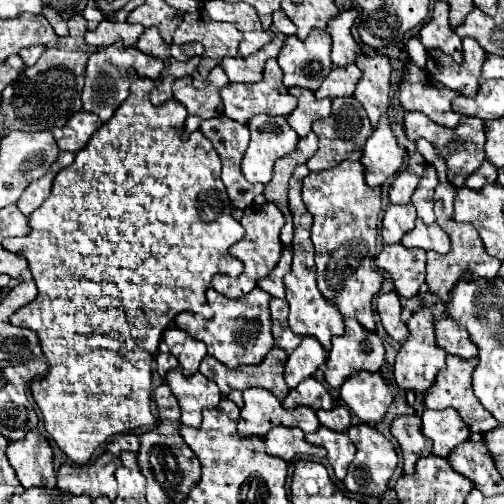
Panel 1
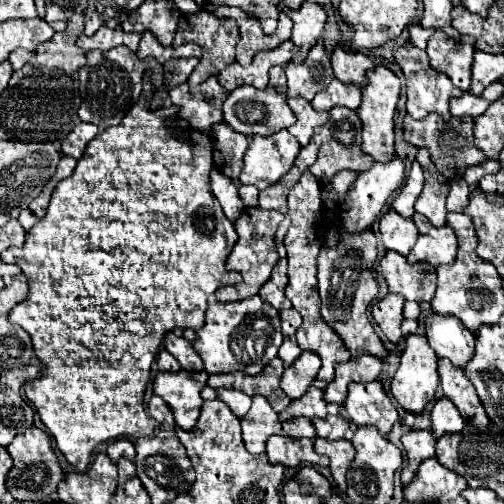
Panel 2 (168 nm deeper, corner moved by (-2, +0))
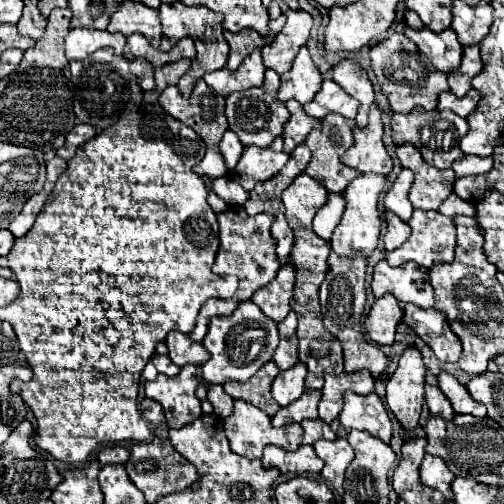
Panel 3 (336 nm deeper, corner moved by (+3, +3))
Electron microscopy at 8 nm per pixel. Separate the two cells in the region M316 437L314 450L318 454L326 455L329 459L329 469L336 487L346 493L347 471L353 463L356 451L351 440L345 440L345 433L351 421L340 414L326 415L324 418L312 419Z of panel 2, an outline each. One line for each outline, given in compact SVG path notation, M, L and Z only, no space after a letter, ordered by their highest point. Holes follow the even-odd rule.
M336 414L335 416L326 415L324 418L312 419L312 423L315 427L316 437L334 441L344 439L351 421Z
M315 437L314 450L318 454L326 455L329 459L329 469L336 487L346 493L347 489L347 471L353 463L356 451L351 440L328 440L321 437Z

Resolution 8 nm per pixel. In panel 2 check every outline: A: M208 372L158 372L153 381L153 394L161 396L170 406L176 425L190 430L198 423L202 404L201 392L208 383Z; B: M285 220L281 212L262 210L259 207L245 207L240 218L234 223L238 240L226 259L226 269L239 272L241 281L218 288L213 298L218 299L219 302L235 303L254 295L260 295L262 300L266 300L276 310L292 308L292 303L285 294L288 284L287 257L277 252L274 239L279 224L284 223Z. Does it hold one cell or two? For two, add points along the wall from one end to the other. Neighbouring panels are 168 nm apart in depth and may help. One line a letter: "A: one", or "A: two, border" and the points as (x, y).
A: one
B: two, border (280, 254), (269, 277), (259, 288), (259, 294)

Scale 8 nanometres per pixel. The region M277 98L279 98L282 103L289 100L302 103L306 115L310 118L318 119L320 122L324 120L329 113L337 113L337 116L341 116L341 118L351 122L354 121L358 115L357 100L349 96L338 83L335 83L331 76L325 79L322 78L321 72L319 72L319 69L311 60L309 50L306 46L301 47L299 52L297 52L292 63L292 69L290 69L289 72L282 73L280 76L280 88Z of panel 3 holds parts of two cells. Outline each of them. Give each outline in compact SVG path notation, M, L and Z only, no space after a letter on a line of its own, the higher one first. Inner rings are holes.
M306 46L301 47L294 57L292 69L280 76L277 98L282 103L295 100L307 104L313 101L322 87L322 74L311 60Z
M331 76L322 78L321 90L313 98L313 101L302 104L302 106L308 117L318 119L320 122L329 113L337 113L337 116L351 122L358 115L357 100L349 96Z

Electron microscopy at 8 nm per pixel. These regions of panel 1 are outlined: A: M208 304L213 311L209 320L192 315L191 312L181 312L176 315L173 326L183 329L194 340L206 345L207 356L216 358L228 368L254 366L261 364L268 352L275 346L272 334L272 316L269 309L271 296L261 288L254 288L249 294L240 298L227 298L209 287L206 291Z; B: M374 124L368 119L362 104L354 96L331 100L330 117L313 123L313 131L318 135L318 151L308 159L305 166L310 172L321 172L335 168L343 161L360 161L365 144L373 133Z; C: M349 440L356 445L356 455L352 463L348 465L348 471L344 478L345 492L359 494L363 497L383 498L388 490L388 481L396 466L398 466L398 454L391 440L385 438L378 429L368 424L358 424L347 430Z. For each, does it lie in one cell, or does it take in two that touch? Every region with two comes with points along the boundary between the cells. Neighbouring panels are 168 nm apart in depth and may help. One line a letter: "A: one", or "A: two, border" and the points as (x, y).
A: one
B: one
C: one

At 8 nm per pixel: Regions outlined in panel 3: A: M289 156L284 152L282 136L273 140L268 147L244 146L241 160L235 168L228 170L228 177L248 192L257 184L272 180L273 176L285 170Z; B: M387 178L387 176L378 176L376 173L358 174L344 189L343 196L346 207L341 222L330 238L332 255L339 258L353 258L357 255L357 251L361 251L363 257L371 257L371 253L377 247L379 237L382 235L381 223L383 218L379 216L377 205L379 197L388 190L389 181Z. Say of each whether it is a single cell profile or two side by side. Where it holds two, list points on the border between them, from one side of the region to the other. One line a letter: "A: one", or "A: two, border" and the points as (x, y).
A: one
B: one

